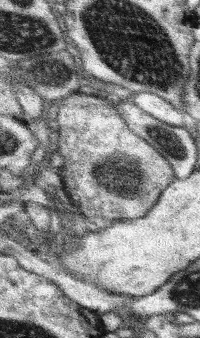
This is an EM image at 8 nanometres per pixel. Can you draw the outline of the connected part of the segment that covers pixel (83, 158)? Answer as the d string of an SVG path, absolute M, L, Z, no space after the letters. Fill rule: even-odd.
M74 93L54 102L57 107L57 122L59 123L58 141L59 154L64 157L60 171L64 189L71 198L72 205L88 220L104 227L116 219L138 219L144 217L152 207L165 187L175 180L172 166L147 141L138 137L128 129L123 117L118 115L116 106L108 105L103 94L87 95Z

